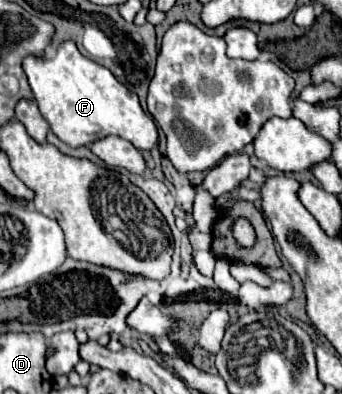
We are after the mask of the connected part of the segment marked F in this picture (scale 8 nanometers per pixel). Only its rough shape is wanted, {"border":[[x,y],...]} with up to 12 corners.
{"border":[[73,40],[23,72],[69,146],[115,134],[151,150],[159,134],[109,68]]}

